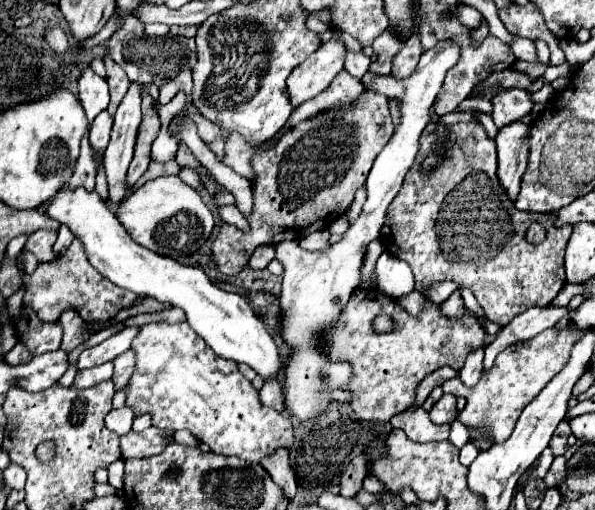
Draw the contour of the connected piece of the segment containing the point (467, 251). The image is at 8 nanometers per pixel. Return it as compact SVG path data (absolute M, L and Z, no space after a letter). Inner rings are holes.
M428 123L428 127L424 129L424 135L420 137L420 151L416 155L416 163L412 163L412 171L408 171L408 175L404 177L402 189L388 207L384 227L380 229L380 243L384 245L384 251L404 259L410 265L418 291L426 293L434 283L454 281L460 287L470 289L478 299L478 305L484 309L486 317L498 325L508 325L516 315L524 313L530 307L548 305L566 283L564 247L572 227L556 227L556 213L532 215L514 207L514 201L508 199L508 193L504 191L504 187L500 187L500 181L496 179L496 145L492 139L486 137L482 125L452 125L452 145L448 147L450 151L438 165L438 171L422 175L420 163L424 159L424 149L430 149L436 141L434 129L434 123ZM532 221L538 221L546 229L546 239L538 245L530 245L524 239L524 233Z

